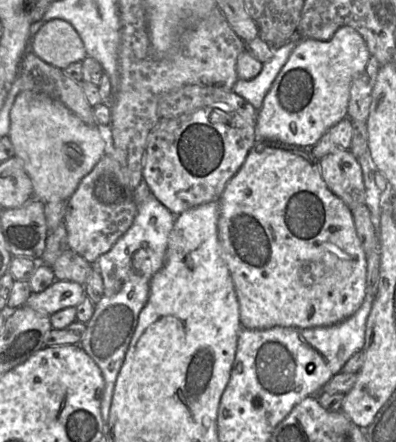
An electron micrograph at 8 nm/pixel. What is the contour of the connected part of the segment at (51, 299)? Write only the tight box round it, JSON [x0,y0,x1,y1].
[26,279,85,316]

